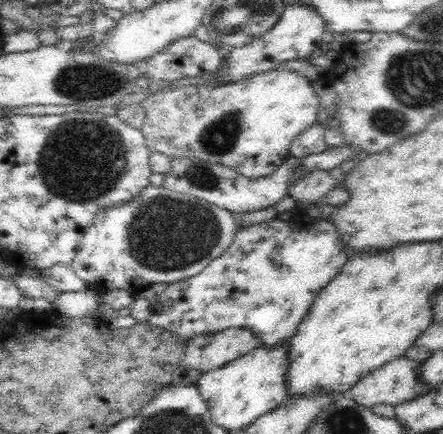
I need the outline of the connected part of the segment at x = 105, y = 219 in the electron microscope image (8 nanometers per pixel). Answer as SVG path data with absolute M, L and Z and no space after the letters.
M149 182L127 202L97 211L91 226L83 233L79 250L75 251L70 267L97 294L125 289L137 295L149 284L170 285L203 272L233 244L235 234L240 229L238 217L229 209L219 207L203 197L169 190L163 185L155 186Z

